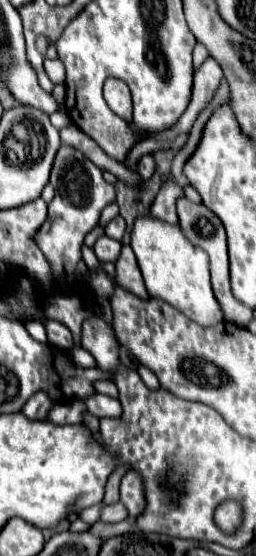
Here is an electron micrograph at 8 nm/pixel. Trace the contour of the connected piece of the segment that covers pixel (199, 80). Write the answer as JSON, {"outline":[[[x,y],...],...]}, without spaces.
{"outline":[[[208,57],[208,61],[204,61],[204,65],[200,69],[194,71],[194,91],[192,91],[192,101],[188,105],[188,109],[184,111],[184,117],[180,117],[180,125],[176,129],[170,129],[168,133],[158,133],[153,135],[154,139],[172,139],[180,133],[188,133],[190,127],[194,125],[196,117],[206,109],[206,105],[212,101],[220,81],[222,81],[222,69],[220,65],[216,65],[216,61],[212,61],[212,57]]]}

